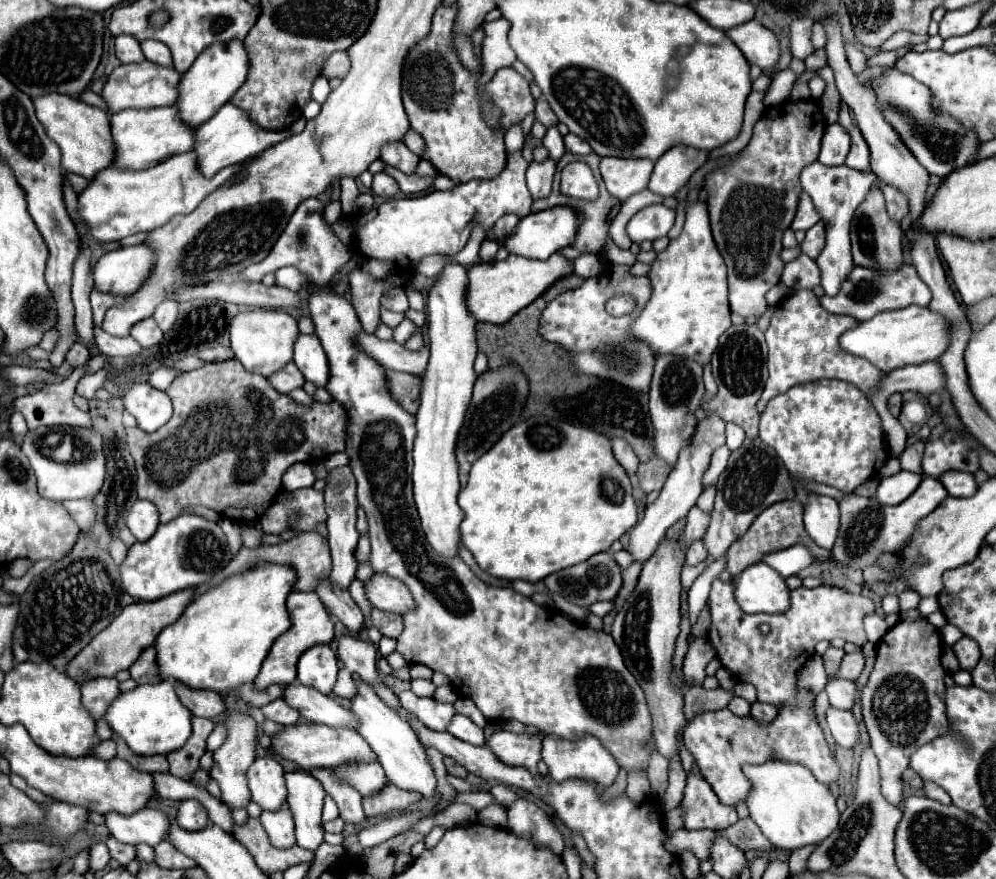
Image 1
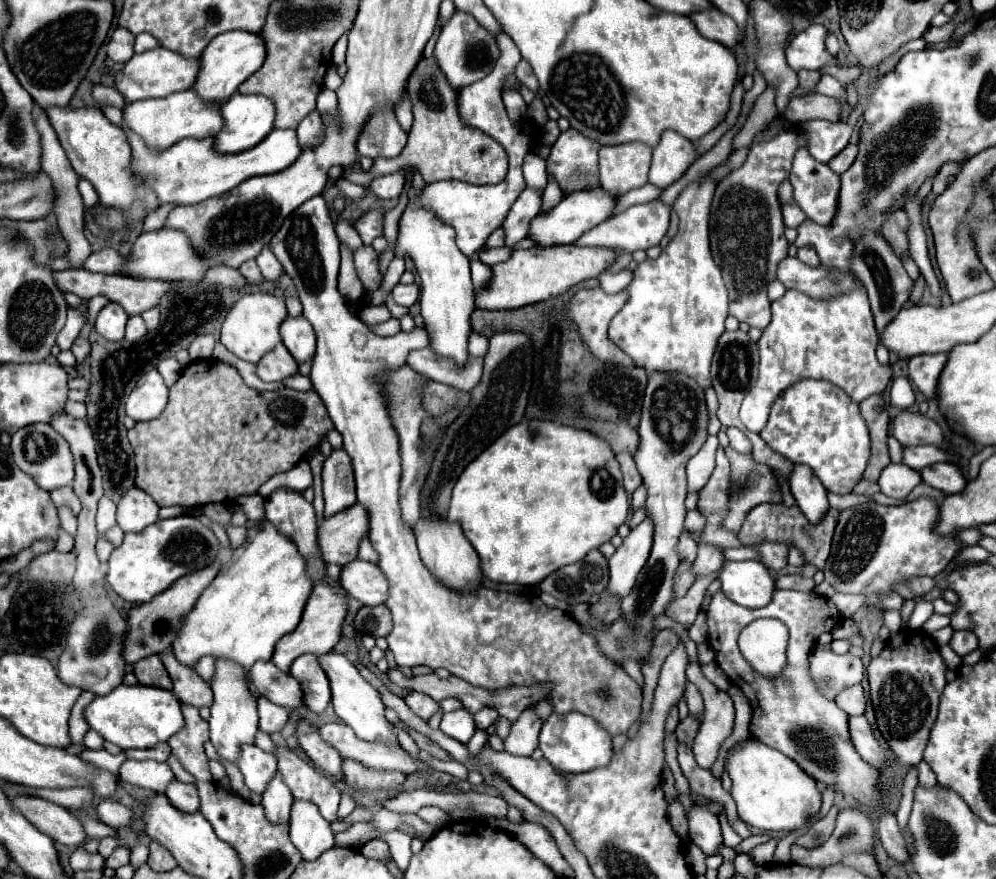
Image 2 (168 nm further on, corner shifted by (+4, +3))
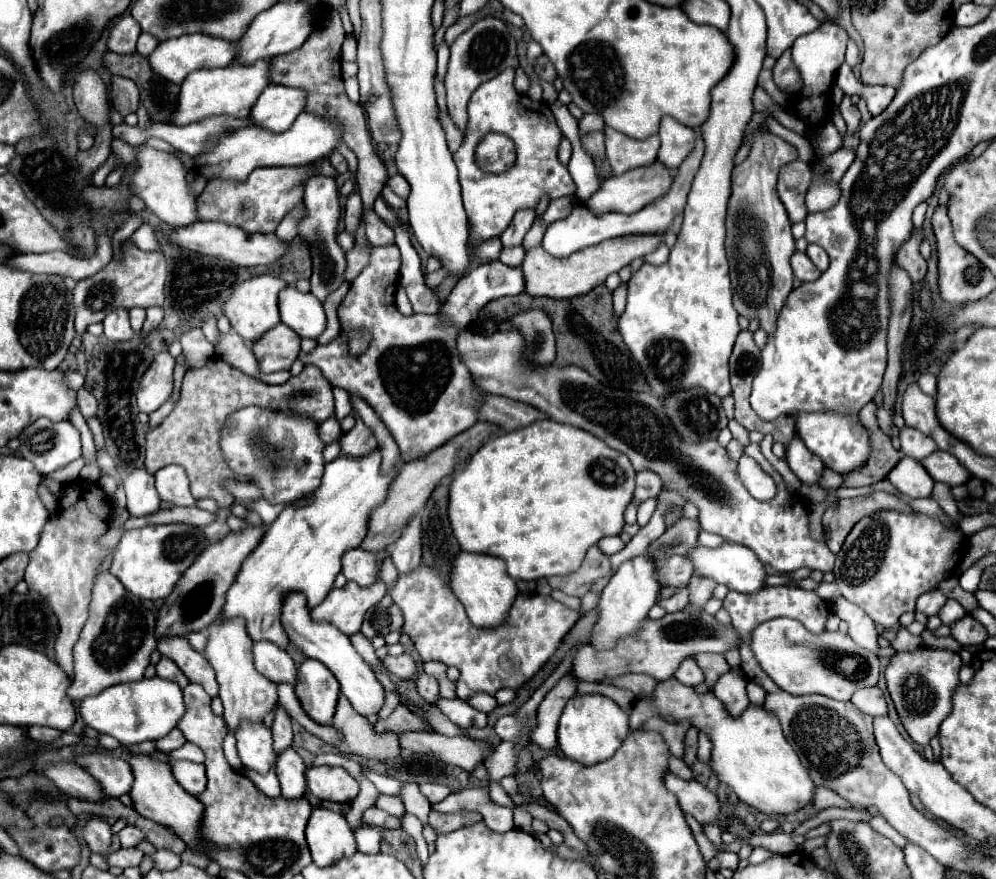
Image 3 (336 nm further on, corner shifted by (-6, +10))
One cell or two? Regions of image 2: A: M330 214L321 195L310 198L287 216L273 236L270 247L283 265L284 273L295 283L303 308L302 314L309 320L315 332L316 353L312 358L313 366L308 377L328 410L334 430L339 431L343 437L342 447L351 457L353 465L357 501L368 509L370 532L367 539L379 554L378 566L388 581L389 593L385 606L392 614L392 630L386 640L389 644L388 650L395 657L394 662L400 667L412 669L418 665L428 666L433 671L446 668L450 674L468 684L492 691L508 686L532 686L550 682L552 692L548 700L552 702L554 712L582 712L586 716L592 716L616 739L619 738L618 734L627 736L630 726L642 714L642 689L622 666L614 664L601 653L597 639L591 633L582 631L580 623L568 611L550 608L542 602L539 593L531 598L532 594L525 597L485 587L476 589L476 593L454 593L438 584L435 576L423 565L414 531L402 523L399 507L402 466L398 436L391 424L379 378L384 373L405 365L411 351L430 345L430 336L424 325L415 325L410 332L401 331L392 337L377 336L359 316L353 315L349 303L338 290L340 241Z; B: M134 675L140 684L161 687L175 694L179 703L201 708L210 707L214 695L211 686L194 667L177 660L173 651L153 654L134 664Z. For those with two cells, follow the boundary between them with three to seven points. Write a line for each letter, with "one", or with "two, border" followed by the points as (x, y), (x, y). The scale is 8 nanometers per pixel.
A: one
B: two, border (160, 655), (160, 661), (170, 677), (172, 690)

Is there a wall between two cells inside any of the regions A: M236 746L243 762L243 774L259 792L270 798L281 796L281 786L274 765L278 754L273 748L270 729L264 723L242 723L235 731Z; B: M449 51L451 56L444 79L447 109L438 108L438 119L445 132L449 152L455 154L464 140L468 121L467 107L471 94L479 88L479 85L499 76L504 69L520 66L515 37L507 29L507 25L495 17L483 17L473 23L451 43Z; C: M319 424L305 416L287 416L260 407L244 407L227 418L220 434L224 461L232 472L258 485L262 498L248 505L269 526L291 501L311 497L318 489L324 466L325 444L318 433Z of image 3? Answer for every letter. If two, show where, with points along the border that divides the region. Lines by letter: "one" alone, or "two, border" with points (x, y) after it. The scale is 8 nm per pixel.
A: two, border (244, 768), (251, 768), (260, 773), (265, 773), (270, 768), (273, 768)
B: two, border (448, 109), (452, 121), (463, 132)
C: two, border (262, 498), (272, 503), (288, 503)

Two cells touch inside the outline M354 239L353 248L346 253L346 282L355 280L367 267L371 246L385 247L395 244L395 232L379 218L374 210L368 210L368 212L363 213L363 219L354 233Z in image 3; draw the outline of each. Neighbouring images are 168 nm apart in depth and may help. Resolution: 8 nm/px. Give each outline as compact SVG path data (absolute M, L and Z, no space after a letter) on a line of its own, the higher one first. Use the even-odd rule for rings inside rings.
M374 210L363 213L366 238L372 247L385 247L395 244L394 229L379 218Z
M363 219L360 221L360 225L354 233L354 239L355 244L353 245L353 248L346 253L346 282L355 280L355 278L361 274L361 271L367 267L367 264L369 264L371 245L366 238Z

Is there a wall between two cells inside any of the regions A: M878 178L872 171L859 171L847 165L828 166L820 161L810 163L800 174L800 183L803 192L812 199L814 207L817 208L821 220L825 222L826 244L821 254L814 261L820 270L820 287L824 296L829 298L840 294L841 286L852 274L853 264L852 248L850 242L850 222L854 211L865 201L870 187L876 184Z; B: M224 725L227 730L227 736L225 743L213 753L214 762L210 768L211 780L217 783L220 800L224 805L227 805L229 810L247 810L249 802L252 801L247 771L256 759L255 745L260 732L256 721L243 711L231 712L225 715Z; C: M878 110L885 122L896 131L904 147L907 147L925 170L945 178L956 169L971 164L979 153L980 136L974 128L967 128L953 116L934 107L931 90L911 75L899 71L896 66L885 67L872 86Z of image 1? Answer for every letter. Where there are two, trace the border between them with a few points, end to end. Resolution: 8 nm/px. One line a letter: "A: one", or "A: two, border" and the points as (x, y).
A: one
B: one
C: one

